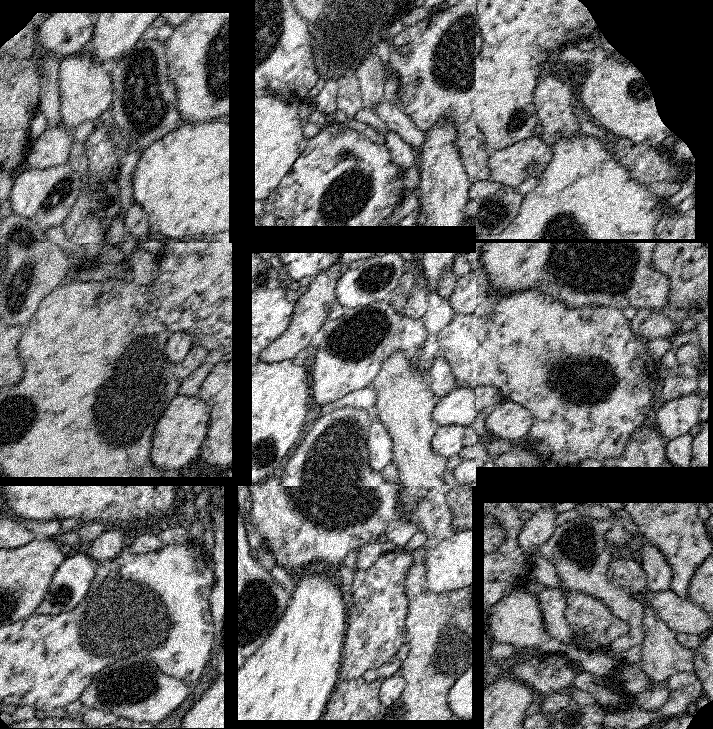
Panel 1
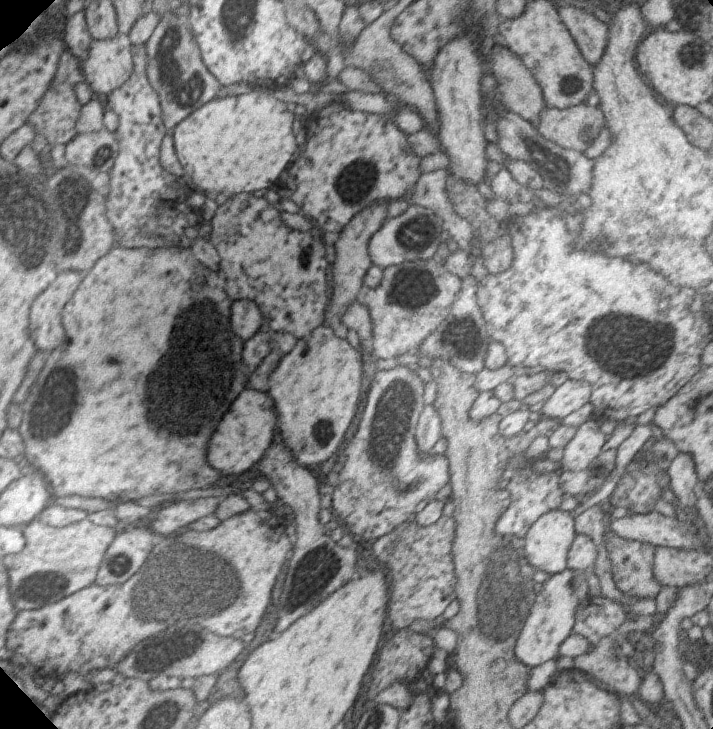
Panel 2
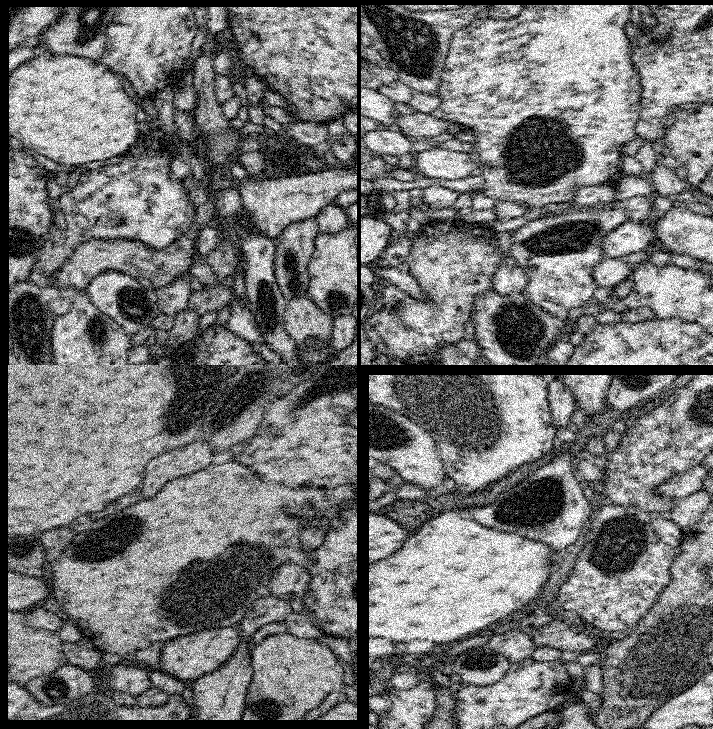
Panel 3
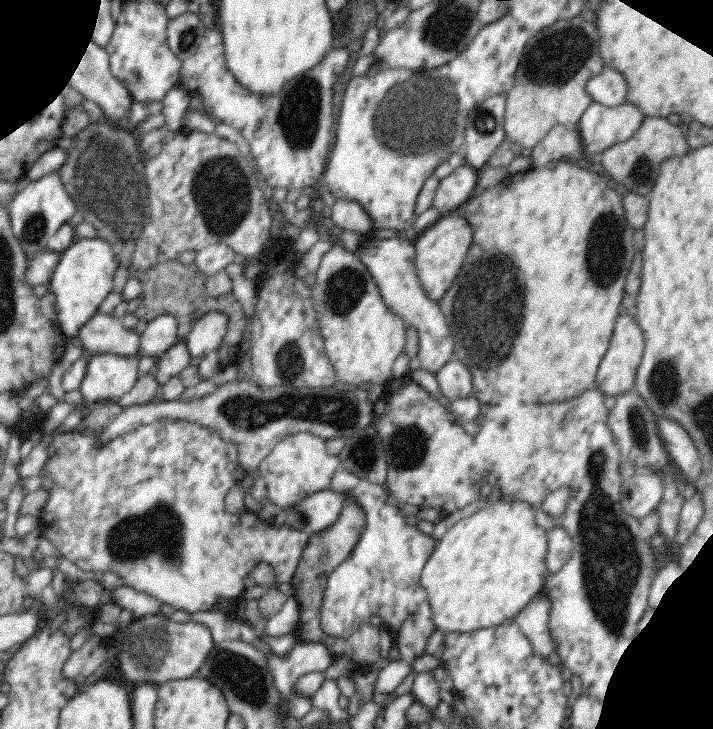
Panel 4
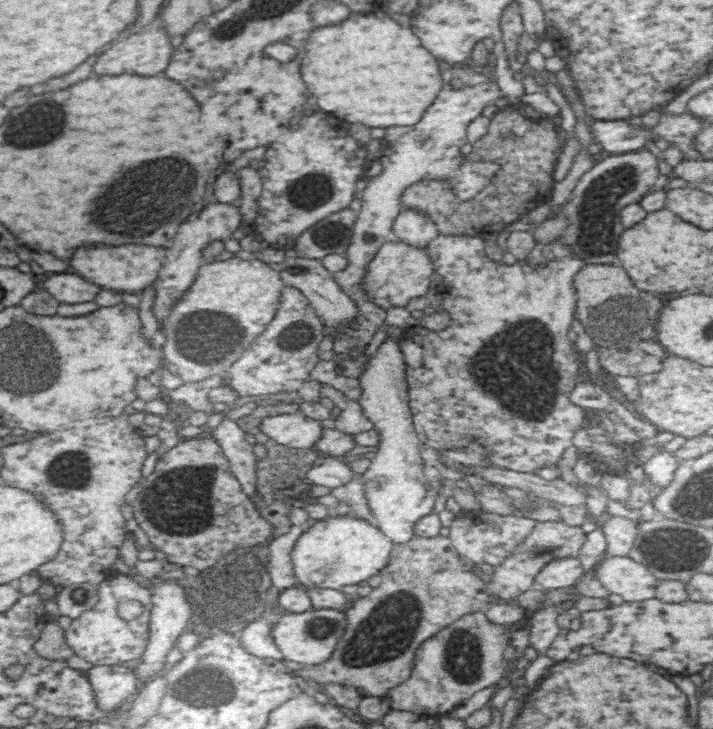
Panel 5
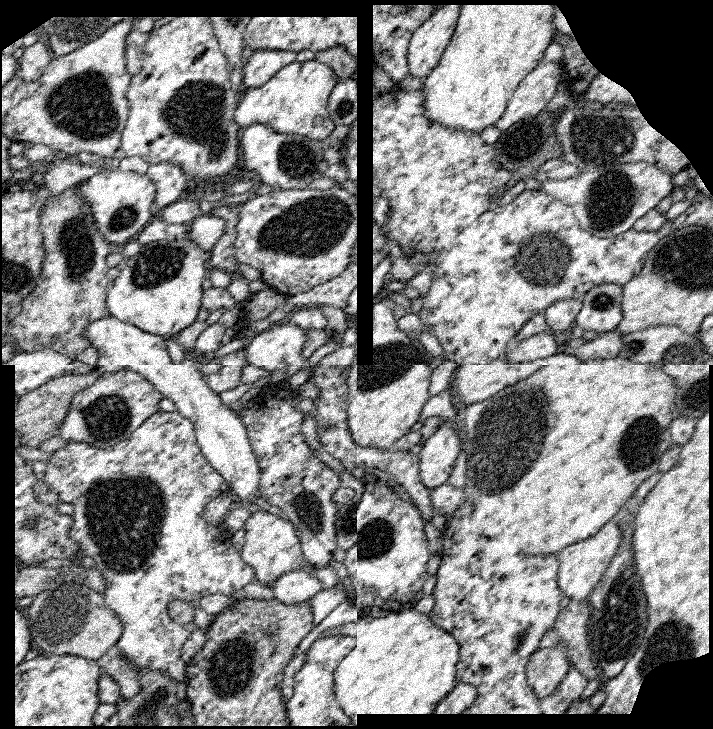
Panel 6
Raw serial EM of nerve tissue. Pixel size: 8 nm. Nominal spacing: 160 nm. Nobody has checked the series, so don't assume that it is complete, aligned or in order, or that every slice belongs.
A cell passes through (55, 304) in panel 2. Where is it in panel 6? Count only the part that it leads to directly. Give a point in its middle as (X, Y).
(580, 566)

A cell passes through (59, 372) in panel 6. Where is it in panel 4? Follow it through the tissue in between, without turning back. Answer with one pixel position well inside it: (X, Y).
(32, 418)

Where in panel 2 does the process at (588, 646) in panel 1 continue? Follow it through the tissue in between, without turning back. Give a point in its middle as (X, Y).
(634, 563)

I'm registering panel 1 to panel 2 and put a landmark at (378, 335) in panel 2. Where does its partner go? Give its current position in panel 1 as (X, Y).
(329, 362)

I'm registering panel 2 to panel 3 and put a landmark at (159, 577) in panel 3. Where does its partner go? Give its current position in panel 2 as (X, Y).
(127, 398)

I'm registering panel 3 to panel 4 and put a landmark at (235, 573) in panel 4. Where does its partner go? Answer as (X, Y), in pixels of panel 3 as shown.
(219, 323)

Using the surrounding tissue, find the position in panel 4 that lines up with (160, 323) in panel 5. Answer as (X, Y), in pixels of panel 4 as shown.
(377, 258)

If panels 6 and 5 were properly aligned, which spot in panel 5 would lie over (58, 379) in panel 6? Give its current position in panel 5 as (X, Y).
(496, 515)

